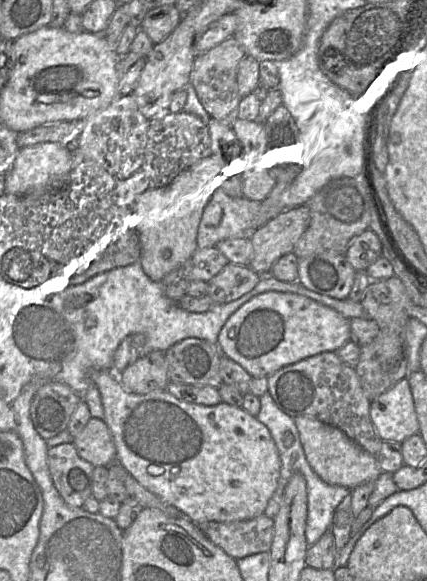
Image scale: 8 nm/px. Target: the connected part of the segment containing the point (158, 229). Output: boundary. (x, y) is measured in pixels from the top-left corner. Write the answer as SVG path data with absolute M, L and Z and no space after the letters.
M206 157L180 172L170 184L147 189L136 198L141 262L152 280L162 281L165 275L182 269L186 258L195 250L205 206L220 175L220 168L213 157Z

